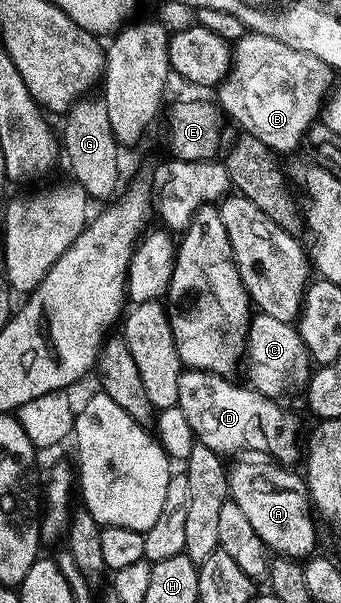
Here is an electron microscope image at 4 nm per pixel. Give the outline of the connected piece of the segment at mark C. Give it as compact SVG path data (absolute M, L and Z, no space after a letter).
M257 312L248 322L246 340L246 369L248 365L247 384L262 395L273 399L283 398L283 393L291 389L303 390L309 382L310 358L308 348L300 338L299 328L295 324L274 319L270 315Z

